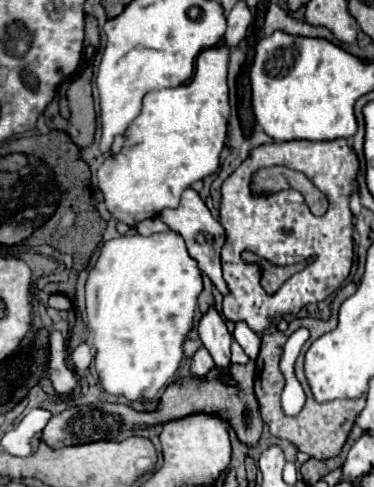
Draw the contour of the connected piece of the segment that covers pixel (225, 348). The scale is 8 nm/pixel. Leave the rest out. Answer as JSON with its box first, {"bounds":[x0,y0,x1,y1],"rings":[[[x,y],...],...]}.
{"bounds":[198,308,236,386],"rings":[[[210,308],[208,314],[202,316],[202,320],[198,324],[198,332],[200,332],[202,344],[206,346],[206,350],[210,352],[210,356],[216,362],[216,368],[220,370],[220,380],[228,386],[236,386],[236,380],[230,374],[222,372],[222,370],[228,370],[232,366],[232,362],[230,362],[232,336],[228,334],[224,320],[220,318],[220,314],[214,308]]]}

